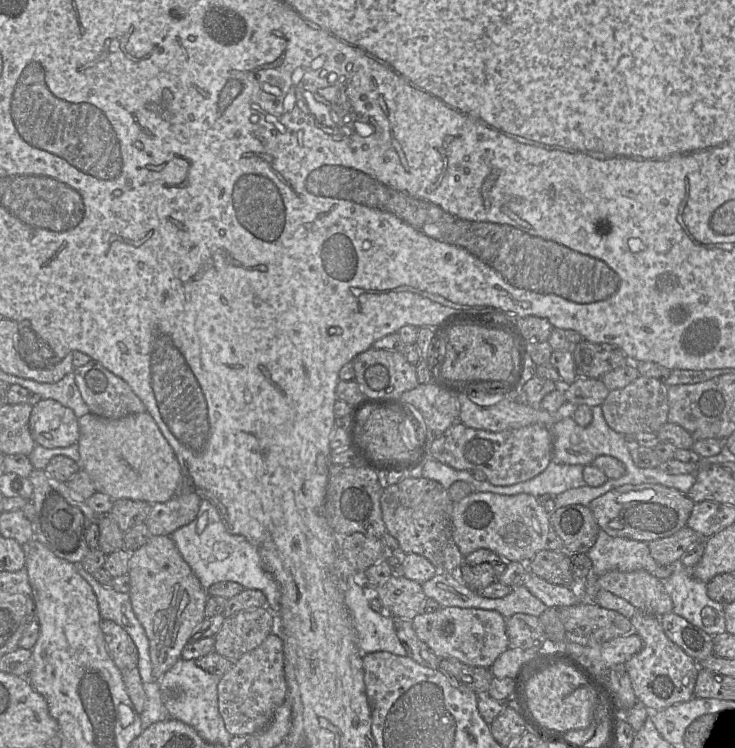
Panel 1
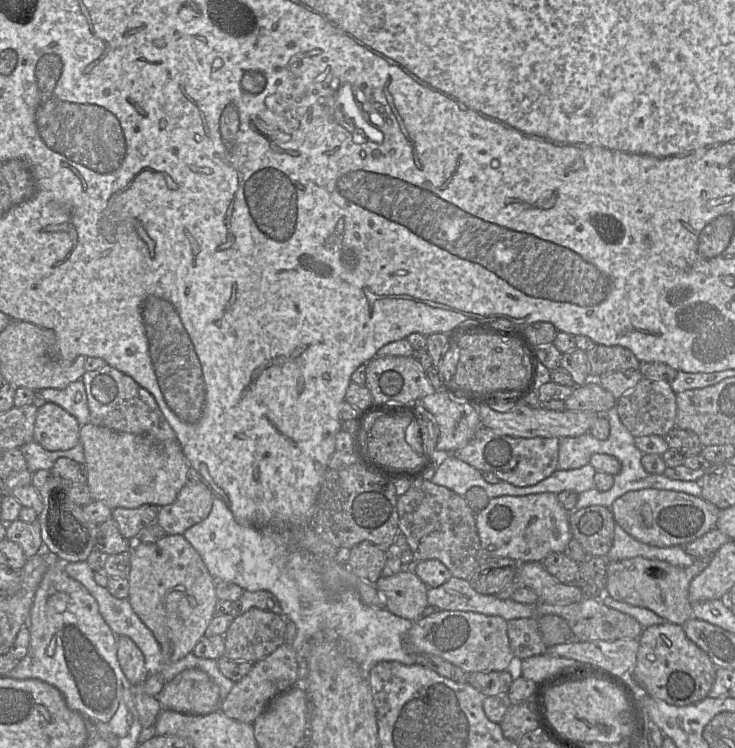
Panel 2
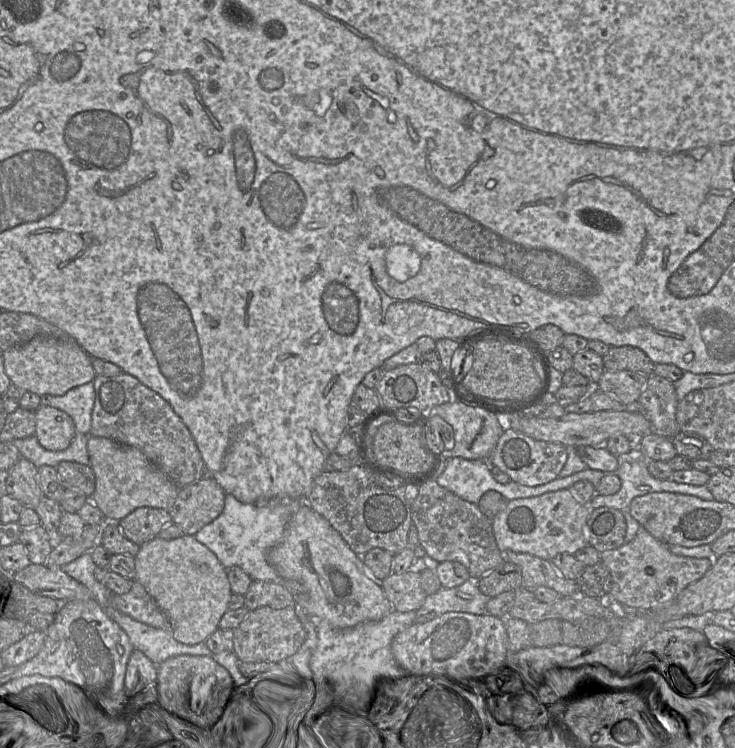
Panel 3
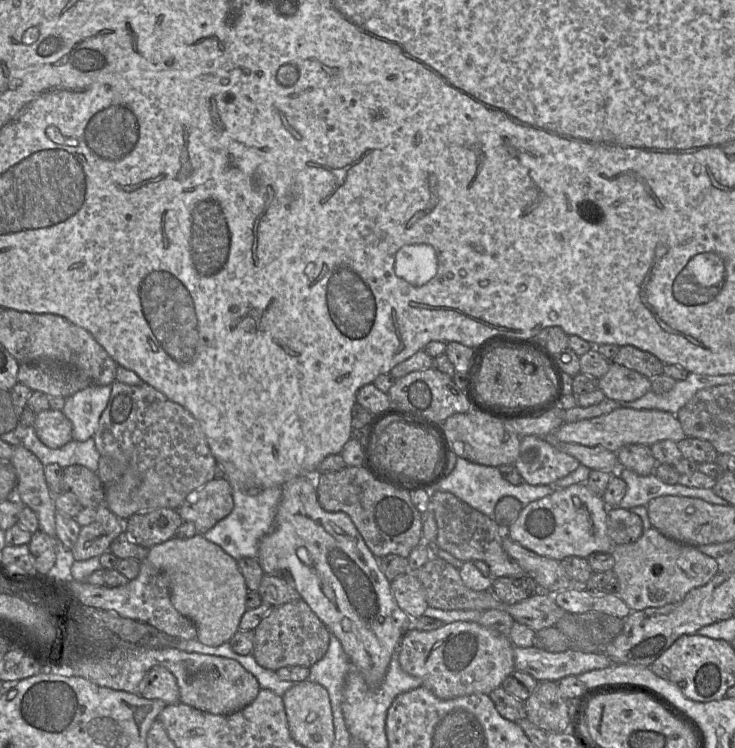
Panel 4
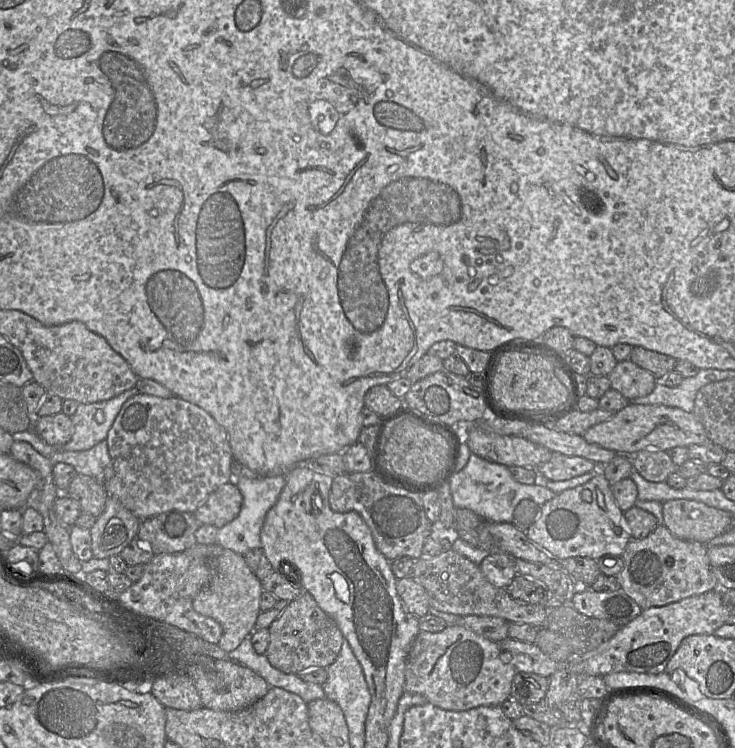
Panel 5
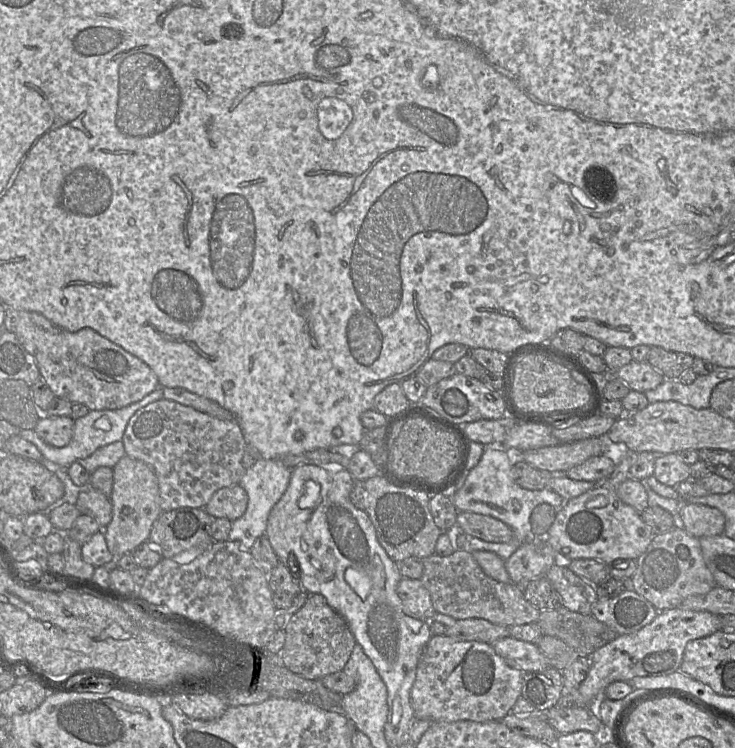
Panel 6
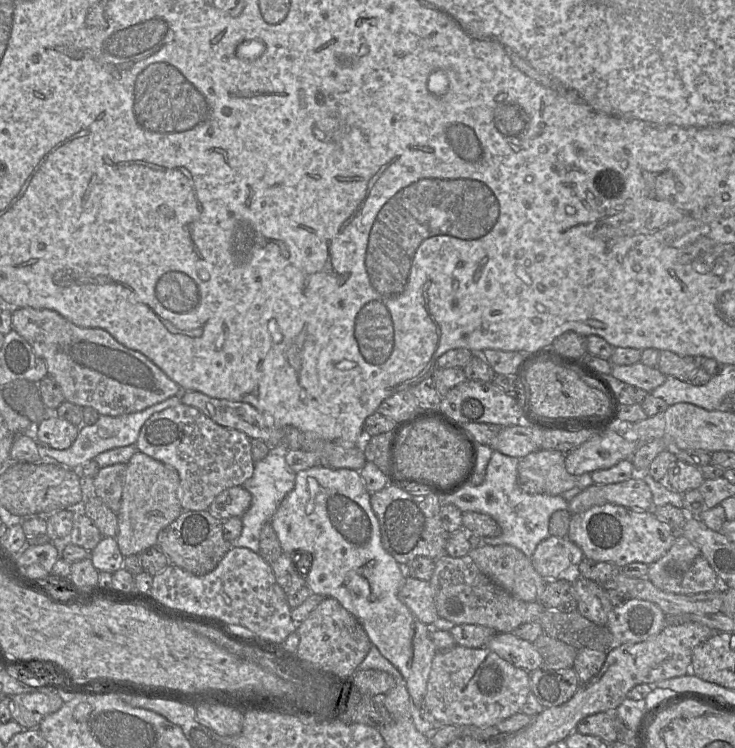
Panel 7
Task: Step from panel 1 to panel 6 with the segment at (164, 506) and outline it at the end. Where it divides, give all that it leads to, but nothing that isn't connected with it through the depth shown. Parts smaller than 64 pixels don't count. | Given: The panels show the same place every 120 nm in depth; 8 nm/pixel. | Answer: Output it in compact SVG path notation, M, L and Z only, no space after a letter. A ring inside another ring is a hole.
M240 485L221 488L214 493L205 511L215 518L237 520L246 511L248 496Z

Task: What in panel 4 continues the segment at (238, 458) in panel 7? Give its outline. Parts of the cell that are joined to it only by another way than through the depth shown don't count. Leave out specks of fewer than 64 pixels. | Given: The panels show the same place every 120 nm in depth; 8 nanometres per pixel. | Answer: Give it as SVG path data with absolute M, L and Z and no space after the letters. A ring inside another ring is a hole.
M117 380L112 383L108 403L92 438L99 454L119 466L118 479L105 487L105 505L124 521L144 511L177 510L189 494L218 476L218 464L198 421L185 408L146 383L139 386Z

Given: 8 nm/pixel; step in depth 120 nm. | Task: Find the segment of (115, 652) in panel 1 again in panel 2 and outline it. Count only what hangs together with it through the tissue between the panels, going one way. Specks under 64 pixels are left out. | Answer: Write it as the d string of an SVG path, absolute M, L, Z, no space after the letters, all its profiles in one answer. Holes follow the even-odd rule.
M127 636L117 637L117 659L131 685L141 685L148 678L144 655Z

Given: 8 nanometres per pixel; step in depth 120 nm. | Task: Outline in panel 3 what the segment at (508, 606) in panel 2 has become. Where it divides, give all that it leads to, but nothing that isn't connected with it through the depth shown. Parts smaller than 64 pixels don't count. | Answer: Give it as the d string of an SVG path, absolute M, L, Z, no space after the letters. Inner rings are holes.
M469 578L454 588L441 588L426 596L423 606L416 611L417 616L434 612L442 615L448 612L461 612L473 615L486 614L486 605L491 598L478 587L478 579Z

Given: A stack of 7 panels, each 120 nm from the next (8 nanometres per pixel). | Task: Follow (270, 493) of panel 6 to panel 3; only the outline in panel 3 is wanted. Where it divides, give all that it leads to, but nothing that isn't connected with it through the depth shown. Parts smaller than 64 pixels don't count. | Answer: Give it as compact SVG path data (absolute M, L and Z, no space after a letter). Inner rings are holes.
M226 494L223 512L194 536L217 556L226 569L237 566L253 581L280 584L295 596L301 593L300 585L281 577L267 561L268 551L281 541L291 516L299 509L299 506L287 502L287 497L275 497L267 501L245 504L233 495Z

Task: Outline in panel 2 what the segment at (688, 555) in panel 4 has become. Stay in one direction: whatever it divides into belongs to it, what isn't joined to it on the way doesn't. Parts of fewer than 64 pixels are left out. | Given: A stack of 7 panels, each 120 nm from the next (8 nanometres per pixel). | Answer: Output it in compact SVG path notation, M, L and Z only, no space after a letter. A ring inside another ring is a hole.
M711 556L698 558L689 567L679 567L666 561L644 557L609 561L606 592L617 601L647 608L668 623L682 625L693 618L692 603L688 598L689 585L709 565L710 560Z

